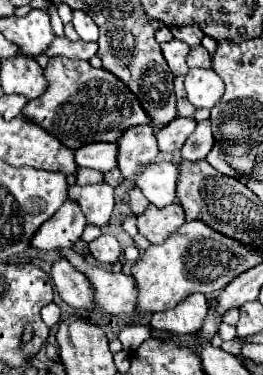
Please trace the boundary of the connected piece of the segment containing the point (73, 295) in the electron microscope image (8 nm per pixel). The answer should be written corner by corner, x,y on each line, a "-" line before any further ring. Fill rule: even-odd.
61,259
61,261
53,263
51,277
53,277
53,283
57,285
57,291
59,291
61,299
69,307
93,311
95,289
91,289
93,285
87,281
87,277
83,273
79,273
67,259

